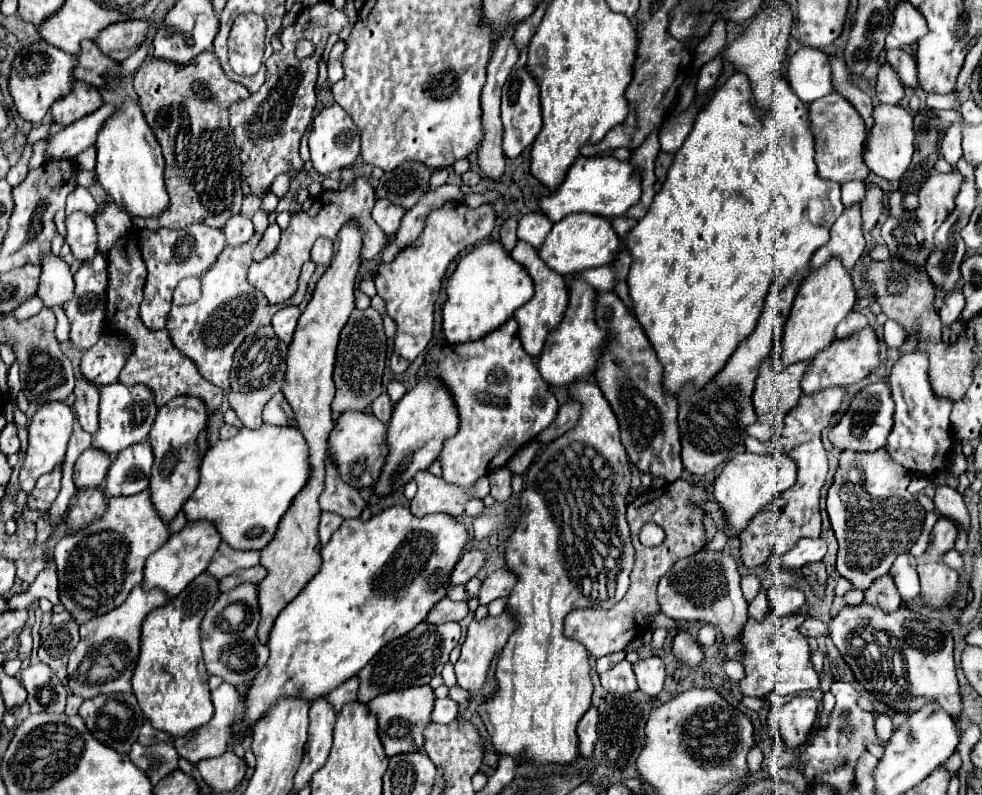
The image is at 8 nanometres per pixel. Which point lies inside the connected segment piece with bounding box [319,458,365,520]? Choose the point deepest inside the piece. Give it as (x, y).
(347, 502)

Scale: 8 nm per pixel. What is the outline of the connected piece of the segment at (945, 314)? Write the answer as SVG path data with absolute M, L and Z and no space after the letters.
M957 288L953 294L949 294L949 298L943 300L943 306L941 306L941 310L939 310L941 324L943 324L945 328L949 328L955 320L959 320L963 306L965 306L965 298L963 298L963 294L961 294L961 288Z

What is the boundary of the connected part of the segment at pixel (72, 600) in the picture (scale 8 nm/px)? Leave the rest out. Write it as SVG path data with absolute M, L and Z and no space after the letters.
M147 490L127 498L109 498L103 516L63 536L53 558L59 574L59 600L71 618L83 624L121 606L133 586L143 580L145 560L163 546L165 538L169 538L169 530L155 516Z

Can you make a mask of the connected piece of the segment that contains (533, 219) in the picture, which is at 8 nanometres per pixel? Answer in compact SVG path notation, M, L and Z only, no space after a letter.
M527 214L519 220L517 238L531 244L533 248L539 248L541 242L545 240L545 236L549 234L551 226L553 224L543 214Z

